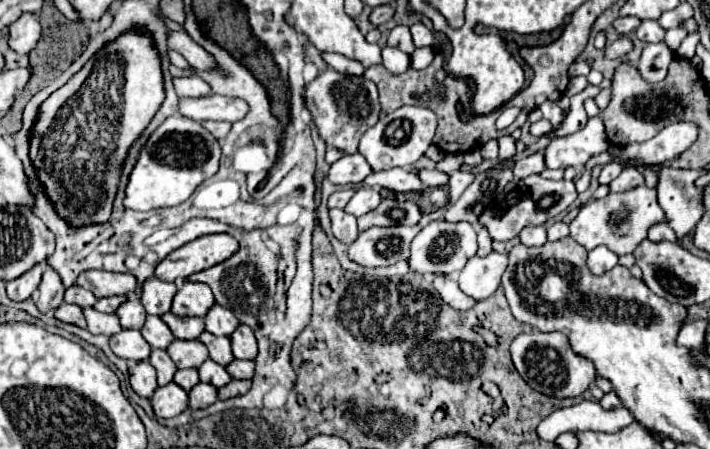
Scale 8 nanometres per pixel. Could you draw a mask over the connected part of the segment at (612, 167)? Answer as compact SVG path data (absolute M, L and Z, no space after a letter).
M610 163L603 167L600 173L600 184L609 184L620 174L623 167L616 163Z

